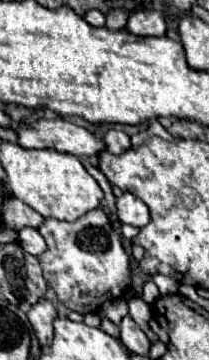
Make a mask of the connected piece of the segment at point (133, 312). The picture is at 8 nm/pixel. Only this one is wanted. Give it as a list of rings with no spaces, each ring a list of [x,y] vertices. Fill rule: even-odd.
[[[134,298],[128,303],[129,316],[138,324],[138,326],[146,333],[150,342],[158,340],[158,337],[153,333],[148,325],[149,319],[152,318],[151,306],[145,303],[142,299]]]

